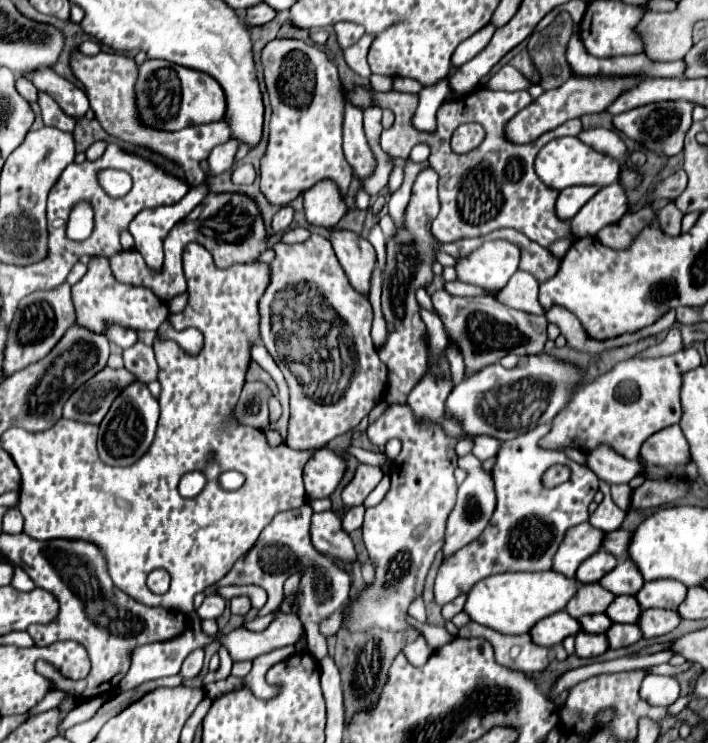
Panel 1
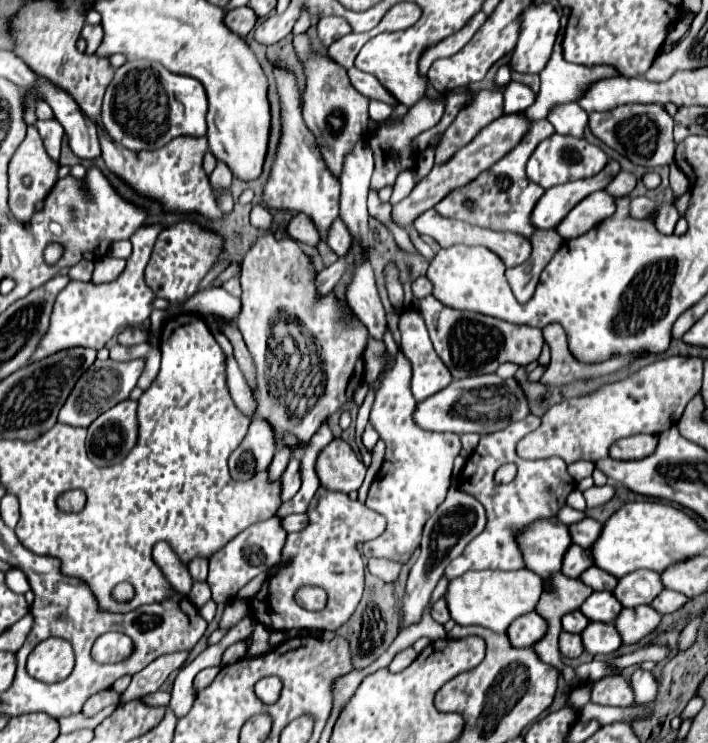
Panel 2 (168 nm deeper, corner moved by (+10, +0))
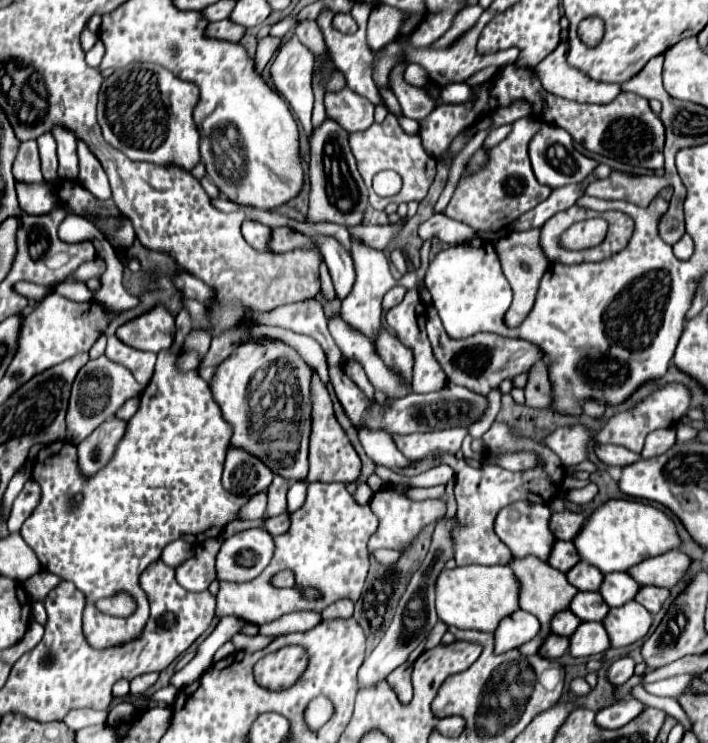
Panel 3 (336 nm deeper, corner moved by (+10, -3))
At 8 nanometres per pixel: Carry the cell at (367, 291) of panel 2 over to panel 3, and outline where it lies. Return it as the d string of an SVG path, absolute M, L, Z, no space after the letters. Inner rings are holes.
M382 329L378 337L378 353L388 369L398 373L406 385L412 383L412 353L394 335Z

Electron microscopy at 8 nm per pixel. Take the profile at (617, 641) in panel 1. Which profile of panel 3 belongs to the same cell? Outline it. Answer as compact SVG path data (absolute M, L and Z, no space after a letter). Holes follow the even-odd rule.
M580 623L578 629L570 635L570 647L568 653L572 657L588 657L602 653L610 647L606 629L602 629L602 623Z

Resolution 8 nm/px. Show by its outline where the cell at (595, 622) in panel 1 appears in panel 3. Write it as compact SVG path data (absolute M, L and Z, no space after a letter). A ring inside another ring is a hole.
M568 609L566 611L560 611L552 617L550 621L550 631L556 633L556 635L562 635L562 637L570 637L570 633L574 633L574 629L580 625L578 617L574 617Z

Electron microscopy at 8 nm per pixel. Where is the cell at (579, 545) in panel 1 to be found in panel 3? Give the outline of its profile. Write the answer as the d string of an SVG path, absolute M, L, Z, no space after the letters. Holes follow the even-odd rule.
M514 501L514 503L506 505L498 513L498 517L494 521L494 531L508 545L512 555L516 555L516 557L536 555L542 561L546 561L546 557L550 555L552 543L554 543L554 535L548 529L548 521L550 521L548 505L544 505L544 503L530 503L530 501Z

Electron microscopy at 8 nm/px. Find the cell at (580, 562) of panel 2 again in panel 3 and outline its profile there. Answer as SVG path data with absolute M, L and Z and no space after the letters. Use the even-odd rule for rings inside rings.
M554 541L552 545L552 551L550 551L550 557L548 557L548 563L552 567L556 567L558 571L566 573L568 569L572 569L576 563L578 563L578 553L574 549L574 545L570 541Z

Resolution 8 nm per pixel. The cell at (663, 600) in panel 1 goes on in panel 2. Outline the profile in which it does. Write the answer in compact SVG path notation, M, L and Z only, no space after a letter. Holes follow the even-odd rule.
M638 570L618 580L618 586L614 588L614 596L620 600L624 608L634 608L640 604L650 604L662 590L664 586L658 572Z

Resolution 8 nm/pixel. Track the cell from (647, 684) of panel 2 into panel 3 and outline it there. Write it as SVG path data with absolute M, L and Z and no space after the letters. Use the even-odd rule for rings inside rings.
M622 657L622 659L618 659L618 661L614 661L610 667L608 667L608 671L606 671L606 677L608 677L608 681L612 683L612 685L622 685L622 683L626 683L630 677L634 675L634 661L632 661L632 657Z

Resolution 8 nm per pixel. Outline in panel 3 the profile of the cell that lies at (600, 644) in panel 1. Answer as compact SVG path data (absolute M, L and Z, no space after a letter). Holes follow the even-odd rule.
M550 633L550 635L542 641L538 655L540 655L540 657L546 657L546 659L560 659L566 651L568 651L568 637L560 637L560 635Z

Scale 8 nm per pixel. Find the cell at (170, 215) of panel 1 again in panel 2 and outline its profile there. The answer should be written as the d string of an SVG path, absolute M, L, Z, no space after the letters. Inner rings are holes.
M144 224L144 226L140 226L132 236L130 236L130 242L132 242L132 254L130 254L130 258L126 260L126 267L122 272L122 276L118 276L116 280L112 280L112 282L106 282L106 284L94 284L94 282L78 282L78 280L72 280L60 294L58 294L58 300L56 300L56 304L54 304L54 312L52 312L52 320L50 320L50 330L48 330L48 334L46 334L46 338L42 338L42 342L40 342L40 346L38 346L38 350L34 352L34 358L30 360L30 362L34 362L34 360L40 360L40 358L46 358L46 356L50 356L50 354L54 354L54 352L58 352L58 350L66 350L66 348L74 348L74 346L88 346L88 348L96 348L96 350L100 350L100 348L104 348L106 344L108 344L108 340L118 332L118 328L122 330L122 328L128 328L128 326L140 326L144 320L148 320L148 316L150 316L150 312L154 310L154 306L152 306L152 302L154 302L154 292L148 288L148 284L144 282L144 272L142 274L134 274L134 270L144 270L146 268L146 264L148 264L148 258L150 258L150 254L152 254L152 248L154 248L154 242L156 242L156 238L158 238L158 234L162 232L162 224Z

